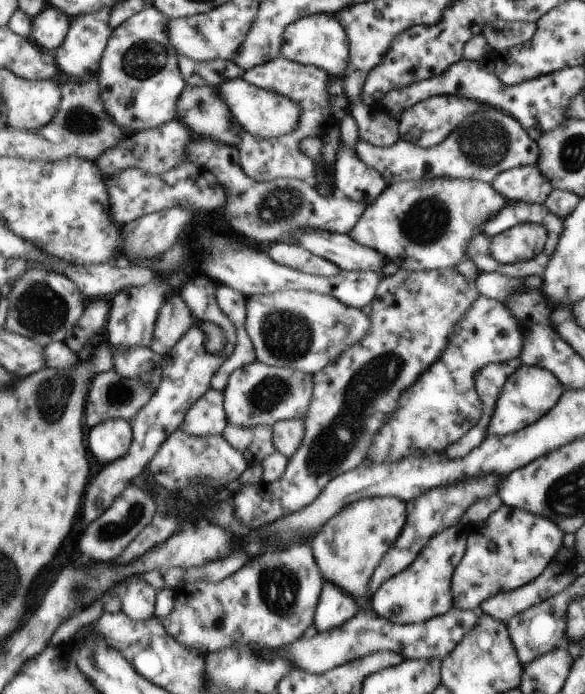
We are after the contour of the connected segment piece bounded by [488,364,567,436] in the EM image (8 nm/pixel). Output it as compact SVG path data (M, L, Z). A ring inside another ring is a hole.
M521 364L514 374L508 376L508 380L502 386L494 407L494 414L490 418L488 432L496 434L496 436L504 436L504 434L518 432L518 430L526 428L528 424L534 424L552 406L556 407L560 394L566 392L565 385L560 384L560 382L556 374L549 369L542 370L538 366Z

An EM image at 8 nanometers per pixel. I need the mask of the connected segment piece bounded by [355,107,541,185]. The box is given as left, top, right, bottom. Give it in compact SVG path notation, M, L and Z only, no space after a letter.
M481 107L472 116L466 116L464 122L460 122L456 130L440 144L427 149L402 139L386 148L376 148L359 140L355 152L364 164L377 169L389 185L433 178L476 179L484 184L492 184L502 171L536 166L541 158L540 146L521 121L494 107Z

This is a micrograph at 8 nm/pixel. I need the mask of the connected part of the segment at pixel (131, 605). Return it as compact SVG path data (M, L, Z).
M136 577L121 595L122 610L136 621L147 621L155 616L157 589L144 578Z

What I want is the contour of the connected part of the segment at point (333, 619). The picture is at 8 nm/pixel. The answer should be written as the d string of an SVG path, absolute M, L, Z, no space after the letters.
M326 582L326 592L322 592L322 604L318 604L318 624L313 624L318 632L330 632L344 627L358 614L357 600L337 584Z

